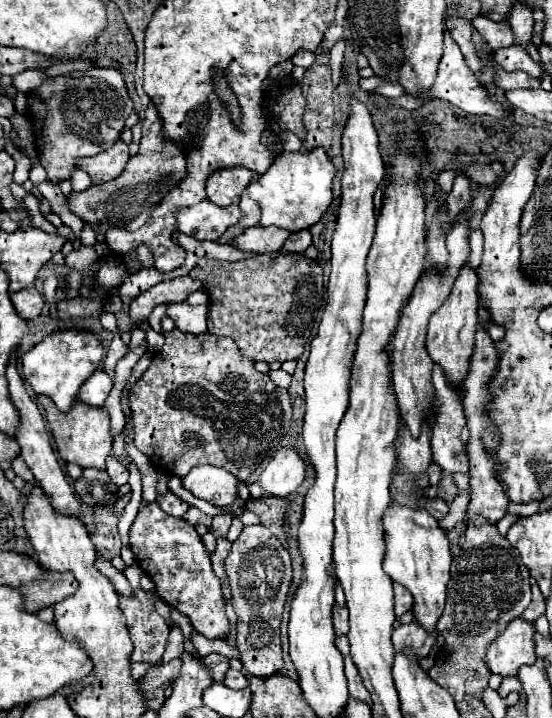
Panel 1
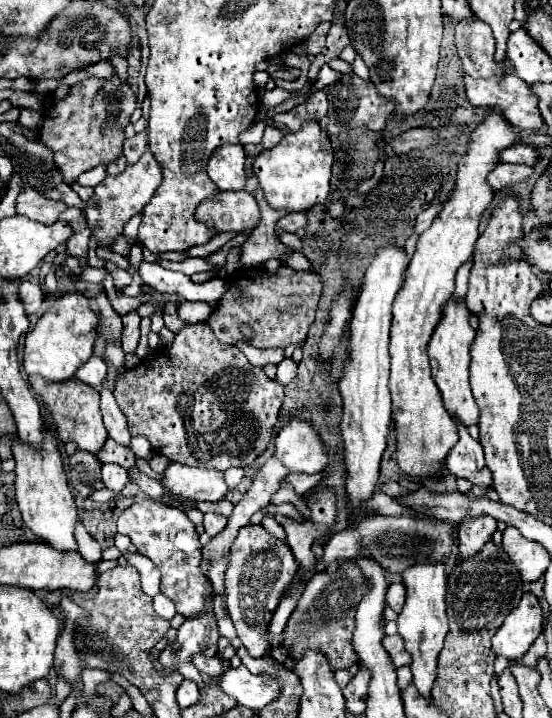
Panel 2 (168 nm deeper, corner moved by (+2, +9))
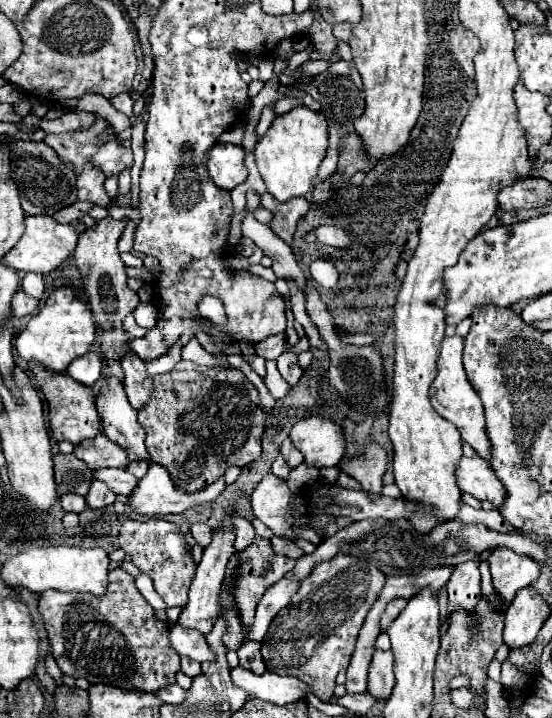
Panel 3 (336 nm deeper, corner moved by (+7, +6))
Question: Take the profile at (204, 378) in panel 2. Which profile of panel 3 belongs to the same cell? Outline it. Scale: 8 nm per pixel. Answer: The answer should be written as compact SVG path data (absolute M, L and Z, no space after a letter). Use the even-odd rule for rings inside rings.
M191 361L175 365L173 373L153 379L153 393L145 407L139 409L139 423L147 433L147 453L153 463L171 473L175 487L195 493L217 481L227 467L245 467L261 457L261 435L265 431L265 411L259 403L257 389L239 369L209 369Z

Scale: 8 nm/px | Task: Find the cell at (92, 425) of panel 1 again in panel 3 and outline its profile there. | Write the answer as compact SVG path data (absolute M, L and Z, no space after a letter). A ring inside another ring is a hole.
M31 361L31 367L49 405L49 427L55 441L71 441L73 445L79 445L83 439L93 439L101 431L101 421L91 387L81 385L67 373L47 373L47 369L43 369L37 361Z

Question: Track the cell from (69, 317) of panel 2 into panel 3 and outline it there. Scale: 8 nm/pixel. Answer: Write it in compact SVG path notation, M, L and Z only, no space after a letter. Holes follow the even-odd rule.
M69 285L57 287L45 301L45 305L31 317L31 321L19 331L17 351L23 359L37 359L47 371L65 373L67 365L91 349L95 341L95 323L91 309L83 297Z

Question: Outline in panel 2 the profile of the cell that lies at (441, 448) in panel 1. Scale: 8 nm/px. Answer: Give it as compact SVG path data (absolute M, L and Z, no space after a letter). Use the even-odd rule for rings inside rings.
M456 418L456 424L458 424L458 434L460 434L460 440L456 442L456 446L448 452L448 456L444 458L444 466L448 472L452 472L454 476L460 476L460 478L466 478L470 480L472 484L478 484L478 486L490 486L492 482L492 474L484 462L484 452L482 452L482 446L478 440L474 440L468 430L466 430L466 424L460 422Z

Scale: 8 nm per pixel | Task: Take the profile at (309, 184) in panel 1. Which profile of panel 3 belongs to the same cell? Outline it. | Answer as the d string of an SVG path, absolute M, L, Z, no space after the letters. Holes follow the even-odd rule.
M295 107L271 123L255 147L255 161L267 191L277 201L283 203L291 197L303 197L311 191L311 179L317 175L317 167L325 157L327 139L329 131L325 117L317 111L311 111L309 107Z

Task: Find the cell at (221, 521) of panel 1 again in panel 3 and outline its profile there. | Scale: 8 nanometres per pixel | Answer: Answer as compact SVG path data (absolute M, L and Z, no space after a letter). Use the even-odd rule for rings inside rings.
M193 523L193 525L191 525L191 535L195 537L197 545L205 549L205 547L211 543L211 537L213 537L213 529L209 529L205 523Z

